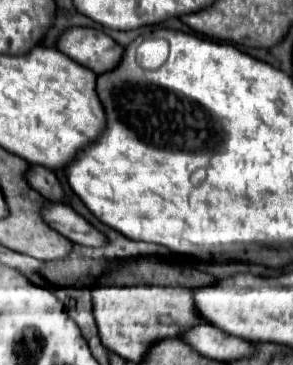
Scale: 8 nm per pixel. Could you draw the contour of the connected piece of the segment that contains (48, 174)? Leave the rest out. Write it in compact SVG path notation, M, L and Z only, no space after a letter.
M31 164L25 178L27 178L29 186L33 190L37 190L43 198L63 202L63 188L61 188L57 176L49 168L43 168L39 164Z

